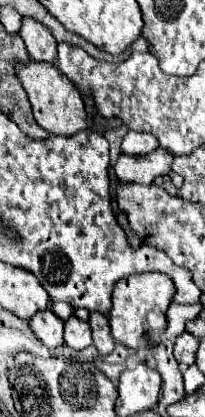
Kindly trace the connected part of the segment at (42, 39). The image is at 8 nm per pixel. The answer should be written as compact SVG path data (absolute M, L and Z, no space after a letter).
M23 16L23 26L19 36L25 42L25 48L35 62L55 62L57 58L57 40L51 30L43 26L43 22L35 22L35 18Z

